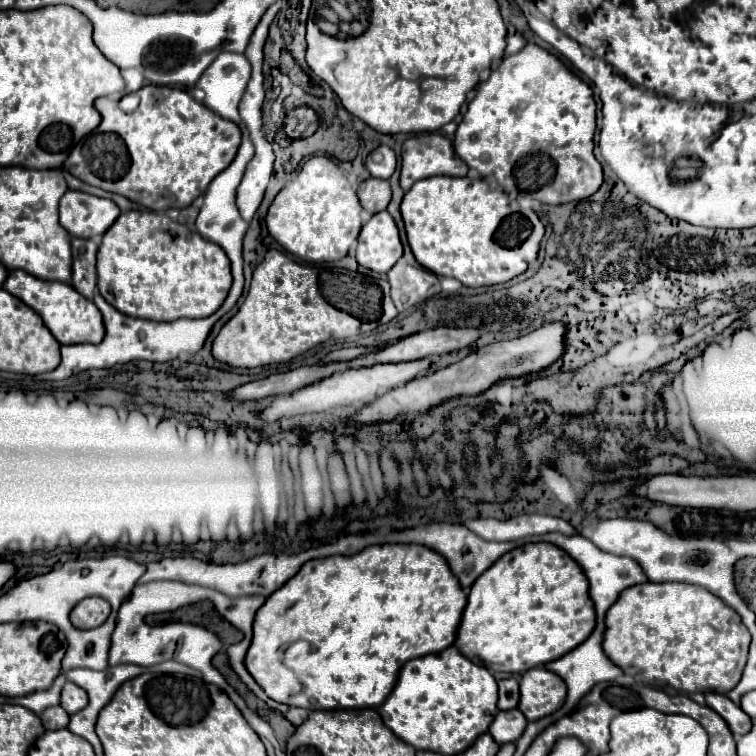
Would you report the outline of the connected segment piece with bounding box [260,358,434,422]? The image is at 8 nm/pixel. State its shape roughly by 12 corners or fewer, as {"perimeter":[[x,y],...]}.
{"perimeter":[[432,358],[346,368],[262,410],[264,422],[362,404],[428,372]]}

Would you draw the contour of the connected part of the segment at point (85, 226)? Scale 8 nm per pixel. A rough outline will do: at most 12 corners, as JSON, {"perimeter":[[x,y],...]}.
{"perimeter":[[68,190],[60,224],[78,238],[104,234],[120,216],[108,198]]}

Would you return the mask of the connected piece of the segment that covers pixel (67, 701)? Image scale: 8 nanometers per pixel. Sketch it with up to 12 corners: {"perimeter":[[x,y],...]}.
{"perimeter":[[66,682],[60,706],[68,714],[80,712],[88,696],[80,686]]}

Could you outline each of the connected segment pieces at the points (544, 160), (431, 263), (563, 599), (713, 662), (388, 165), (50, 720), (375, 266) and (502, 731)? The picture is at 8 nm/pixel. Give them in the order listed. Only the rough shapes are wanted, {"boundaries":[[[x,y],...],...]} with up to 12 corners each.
{"boundaries":[[[536,44],[480,84],[454,152],[548,206],[604,182],[592,88]],[[420,180],[418,264],[468,288],[536,260],[544,224],[484,180]],[[510,550],[472,584],[454,646],[526,672],[592,630],[582,568]],[[646,582],[608,610],[636,682],[726,694],[750,632],[700,586]],[[388,146],[368,154],[370,176],[388,180],[396,170],[396,156]],[[60,706],[46,708],[40,720],[46,730],[68,726],[70,716]],[[388,212],[374,214],[358,236],[360,266],[386,274],[402,256]],[[520,710],[498,712],[490,734],[498,744],[516,742],[528,720]]]}

